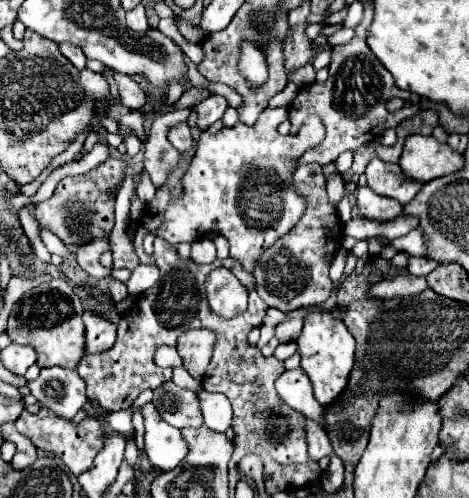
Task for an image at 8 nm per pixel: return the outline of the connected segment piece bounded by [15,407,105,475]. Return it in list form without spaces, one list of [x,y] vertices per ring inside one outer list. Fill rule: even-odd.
[[[41,407],[41,411],[35,413],[35,415],[31,415],[31,413],[25,411],[15,421],[15,427],[17,427],[19,433],[23,433],[25,437],[29,437],[35,443],[37,449],[43,449],[47,453],[57,453],[73,475],[81,475],[83,471],[89,469],[89,465],[93,463],[95,455],[103,449],[103,441],[105,441],[105,431],[101,429],[99,421],[95,421],[95,419],[83,419],[79,425],[73,425],[71,421],[55,415],[47,407]]]

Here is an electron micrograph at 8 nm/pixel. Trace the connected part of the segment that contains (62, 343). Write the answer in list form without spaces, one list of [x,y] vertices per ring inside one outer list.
[[[57,279],[57,293],[49,287],[37,287],[23,295],[21,301],[15,303],[7,331],[13,343],[31,345],[37,351],[39,367],[69,367],[77,369],[81,357],[85,355],[85,323],[81,319],[83,307],[81,299],[73,293],[71,285],[63,279]]]

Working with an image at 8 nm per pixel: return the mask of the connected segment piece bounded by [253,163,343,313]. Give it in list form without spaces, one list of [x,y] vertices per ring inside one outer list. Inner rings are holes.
[[[301,165],[295,171],[295,189],[307,197],[307,211],[299,223],[281,237],[271,249],[267,249],[253,269],[253,281],[259,297],[267,307],[281,309],[283,313],[317,307],[329,299],[333,283],[329,279],[329,265],[343,241],[341,223],[335,205],[329,201],[325,191],[325,177],[321,165]]]

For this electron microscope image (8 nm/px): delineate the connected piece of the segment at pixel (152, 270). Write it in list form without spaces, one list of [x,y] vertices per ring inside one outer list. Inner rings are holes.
[[[139,265],[131,271],[131,277],[127,279],[127,291],[129,295],[143,293],[147,287],[151,287],[157,281],[157,267],[155,265]]]

